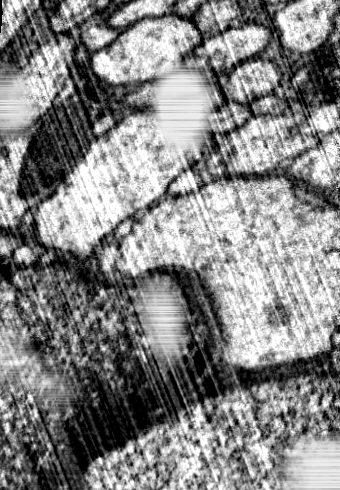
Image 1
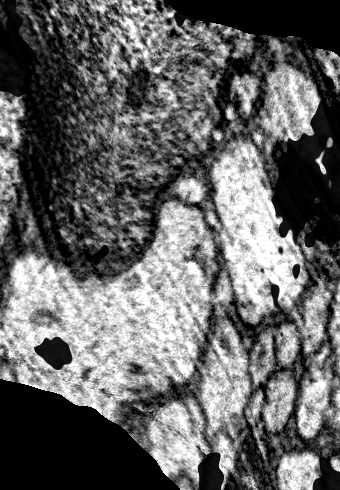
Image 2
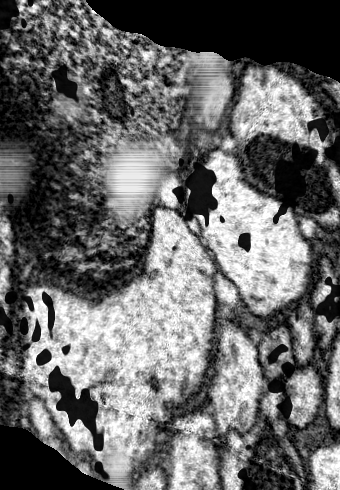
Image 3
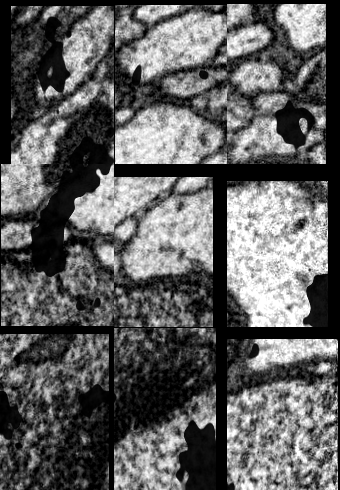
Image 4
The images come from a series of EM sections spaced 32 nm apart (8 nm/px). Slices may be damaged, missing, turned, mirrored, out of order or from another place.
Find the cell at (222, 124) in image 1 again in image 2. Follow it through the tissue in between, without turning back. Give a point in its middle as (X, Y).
(262, 364)

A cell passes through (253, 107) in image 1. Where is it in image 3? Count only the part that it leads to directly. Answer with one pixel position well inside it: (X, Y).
(270, 407)

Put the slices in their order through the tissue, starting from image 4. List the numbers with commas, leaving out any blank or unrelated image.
4, 3, 2, 1

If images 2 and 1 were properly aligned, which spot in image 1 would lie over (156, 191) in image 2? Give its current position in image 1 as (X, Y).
(122, 285)

